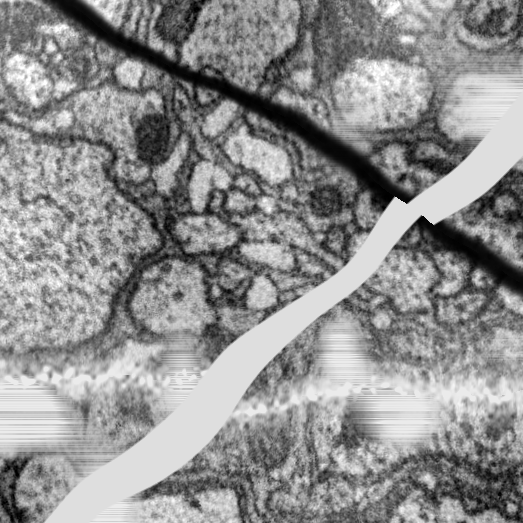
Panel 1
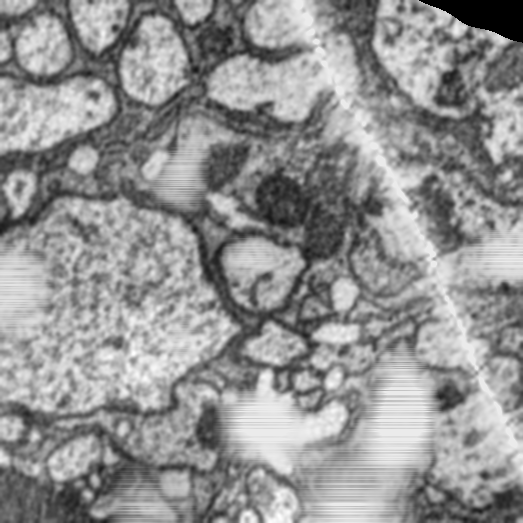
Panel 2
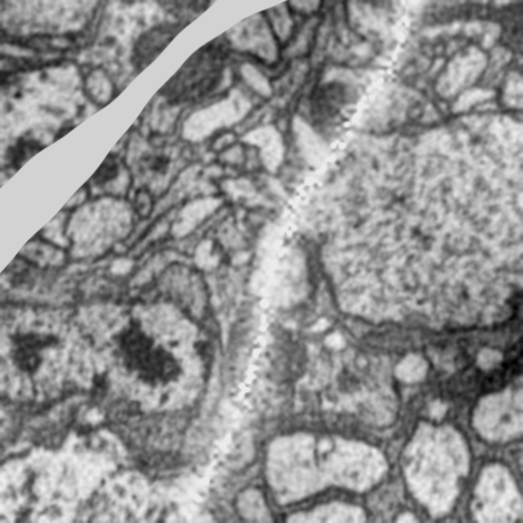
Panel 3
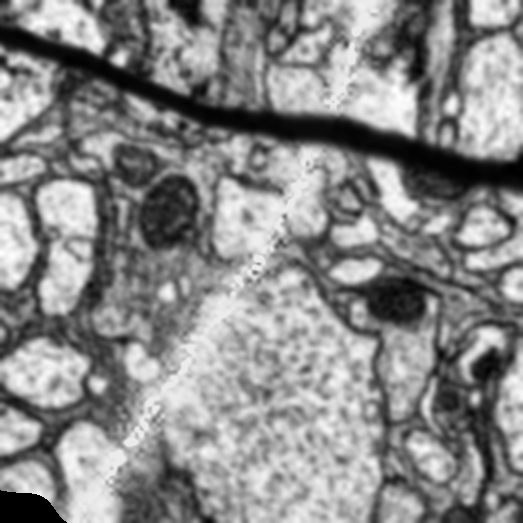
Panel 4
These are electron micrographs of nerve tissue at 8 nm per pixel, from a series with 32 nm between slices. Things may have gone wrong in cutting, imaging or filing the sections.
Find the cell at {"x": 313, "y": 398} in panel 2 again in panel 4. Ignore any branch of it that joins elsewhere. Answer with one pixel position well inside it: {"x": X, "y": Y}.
{"x": 364, "y": 191}

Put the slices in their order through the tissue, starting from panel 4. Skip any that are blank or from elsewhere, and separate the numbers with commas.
4, 3, 1, 2

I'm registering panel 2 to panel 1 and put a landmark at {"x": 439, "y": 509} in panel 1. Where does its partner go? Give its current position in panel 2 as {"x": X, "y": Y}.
{"x": 520, "y": 155}

